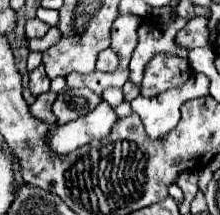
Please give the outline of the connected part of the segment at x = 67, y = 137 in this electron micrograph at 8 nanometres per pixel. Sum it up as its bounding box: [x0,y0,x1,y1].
[46,101,118,155]

